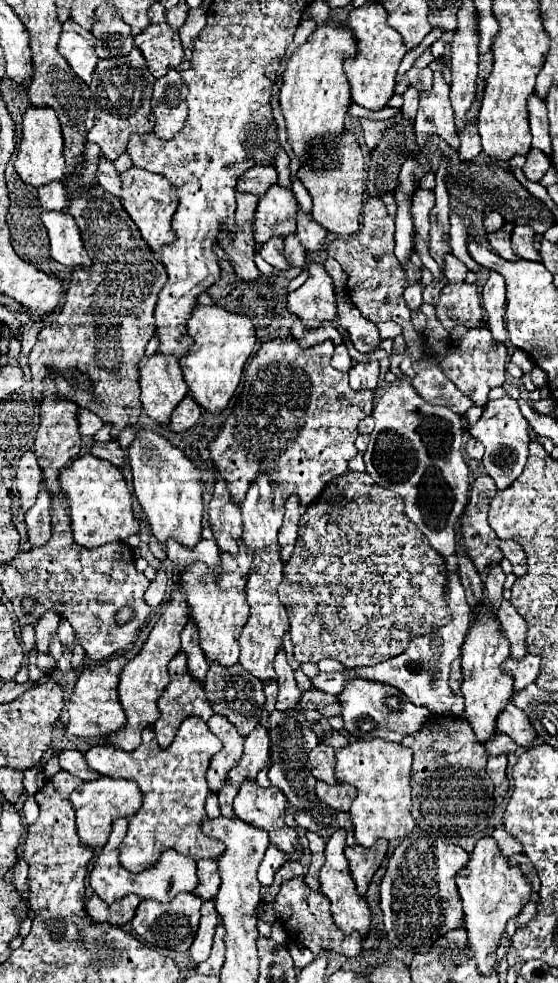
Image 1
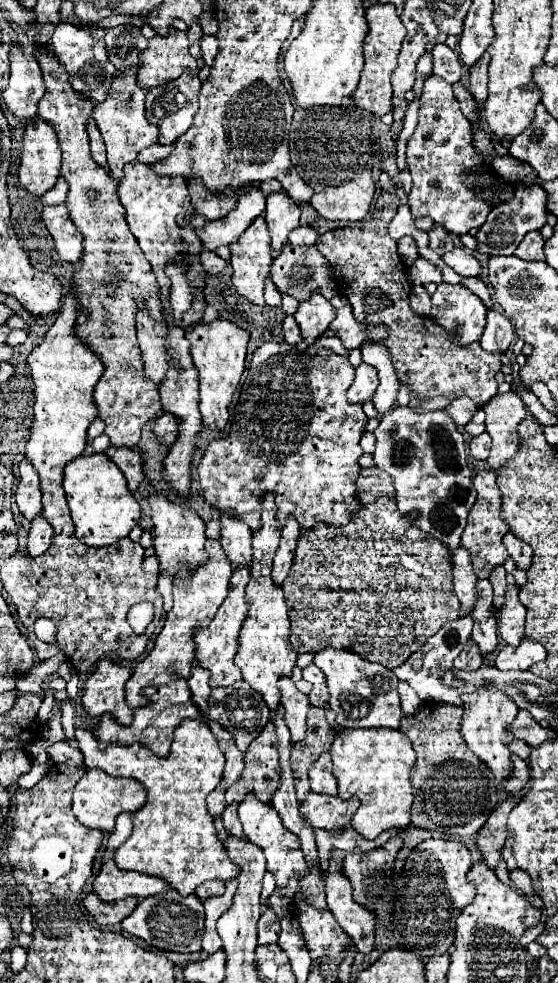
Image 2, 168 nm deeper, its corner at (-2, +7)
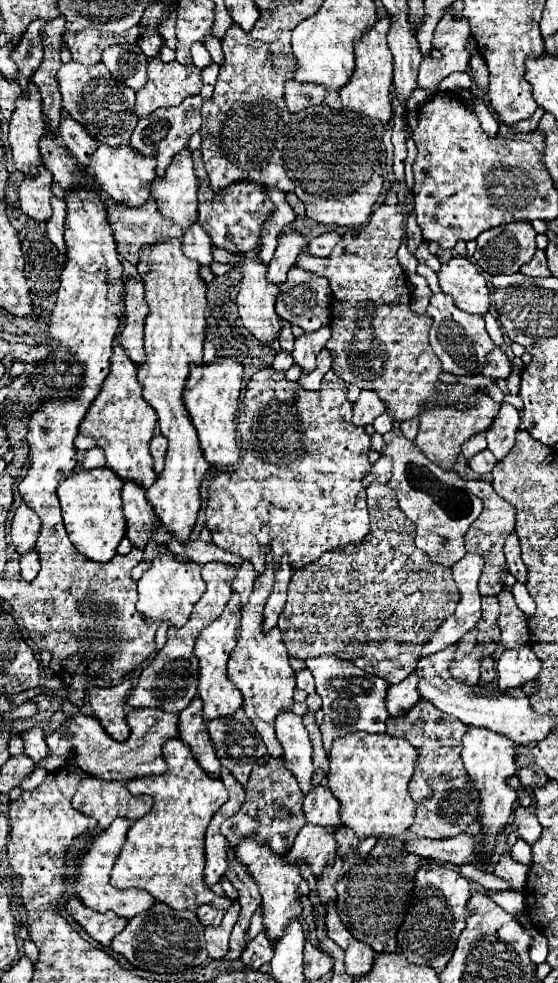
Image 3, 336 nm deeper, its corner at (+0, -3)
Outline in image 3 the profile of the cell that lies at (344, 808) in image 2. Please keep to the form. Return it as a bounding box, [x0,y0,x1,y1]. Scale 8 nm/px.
[286,825,338,879]

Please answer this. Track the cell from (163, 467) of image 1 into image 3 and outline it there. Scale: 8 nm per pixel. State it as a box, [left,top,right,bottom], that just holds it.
[138,555,206,627]

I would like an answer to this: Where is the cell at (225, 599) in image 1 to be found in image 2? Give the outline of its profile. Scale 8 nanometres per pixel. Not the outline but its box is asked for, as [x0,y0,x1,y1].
[194,567,250,687]

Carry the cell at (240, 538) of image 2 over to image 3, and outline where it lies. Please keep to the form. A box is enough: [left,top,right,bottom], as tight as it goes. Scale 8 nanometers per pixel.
[232,561,256,609]

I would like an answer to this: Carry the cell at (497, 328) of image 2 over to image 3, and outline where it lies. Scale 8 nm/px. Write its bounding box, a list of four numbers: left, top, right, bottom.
[484,347,512,381]

